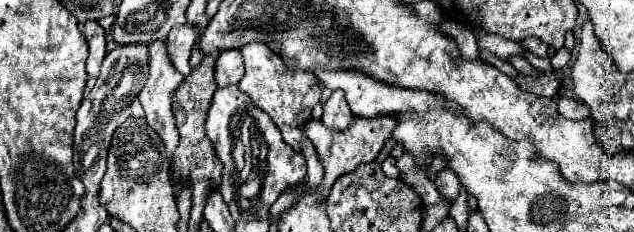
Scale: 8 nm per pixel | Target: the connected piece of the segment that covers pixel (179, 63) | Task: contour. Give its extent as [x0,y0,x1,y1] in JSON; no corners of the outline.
[166,25,196,73]

